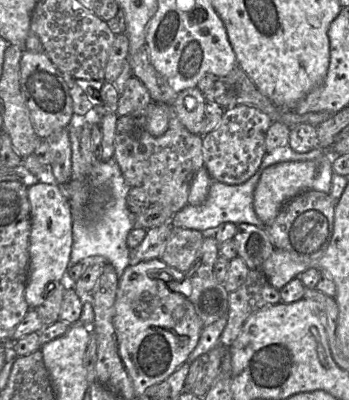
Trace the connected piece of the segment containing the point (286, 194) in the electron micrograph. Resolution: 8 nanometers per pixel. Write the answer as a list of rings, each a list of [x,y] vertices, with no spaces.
[[[282,161],[265,168],[253,195],[254,211],[264,225],[273,222],[287,201],[311,189],[316,174],[313,161]]]

